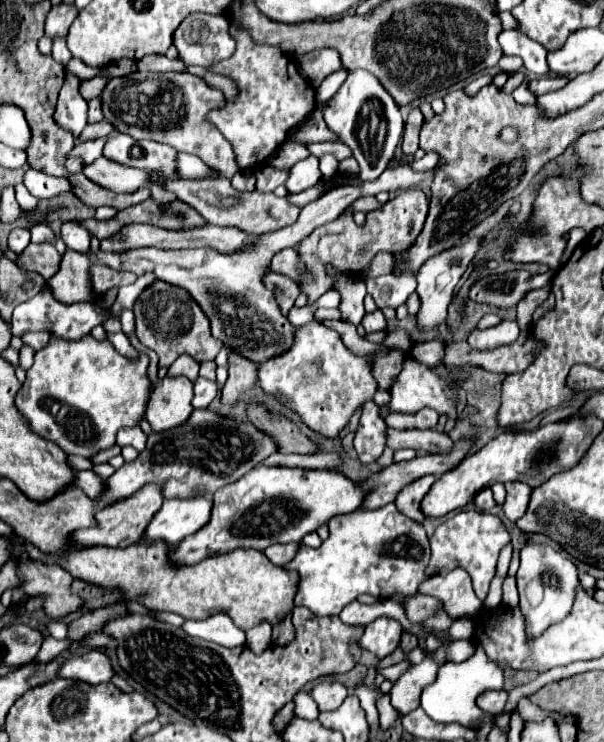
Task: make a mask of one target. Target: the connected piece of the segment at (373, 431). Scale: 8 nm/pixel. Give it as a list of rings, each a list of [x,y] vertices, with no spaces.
[[[373,401],[363,405],[353,444],[361,463],[377,461],[387,447],[387,423],[379,417],[379,407]]]

